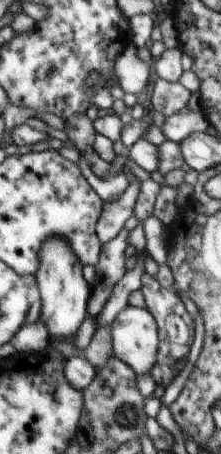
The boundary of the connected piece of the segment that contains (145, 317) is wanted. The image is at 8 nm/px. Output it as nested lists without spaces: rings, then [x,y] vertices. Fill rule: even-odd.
[[[127,305],[111,325],[111,350],[136,375],[146,375],[155,362],[158,349],[155,318],[146,308]]]

